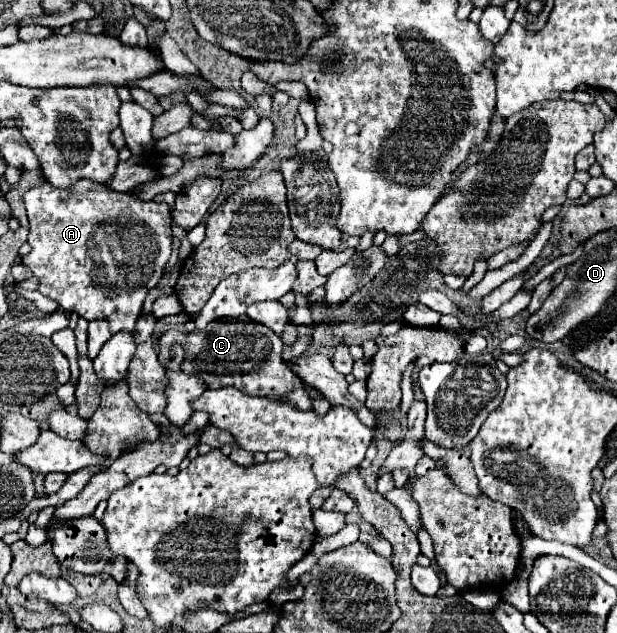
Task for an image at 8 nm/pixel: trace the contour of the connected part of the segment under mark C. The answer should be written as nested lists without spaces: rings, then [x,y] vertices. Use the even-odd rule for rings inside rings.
[[[238,317],[238,319],[216,319],[210,323],[204,331],[194,333],[178,333],[174,329],[168,329],[160,335],[160,353],[158,361],[166,367],[170,363],[170,347],[174,343],[182,343],[182,349],[186,351],[186,361],[182,361],[182,373],[194,375],[202,379],[208,389],[218,389],[226,385],[234,385],[244,393],[250,395],[266,395],[266,397],[286,397],[288,401],[294,401],[300,409],[312,409],[308,391],[282,361],[282,341],[280,337],[270,331],[268,327],[254,323],[252,319]]]

